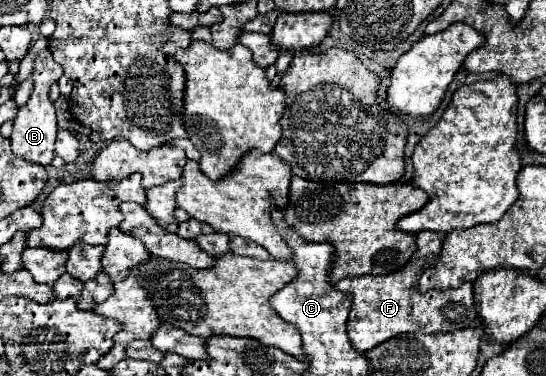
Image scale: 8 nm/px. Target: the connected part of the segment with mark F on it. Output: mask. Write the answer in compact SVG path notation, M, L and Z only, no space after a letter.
M421 231L417 233L417 245L419 251L411 261L397 273L391 275L361 275L353 279L345 279L349 283L335 285L335 289L345 289L353 295L353 307L351 317L347 321L347 333L361 353L377 347L379 343L401 335L401 333L451 333L455 329L473 327L479 319L475 301L473 301L473 285L465 283L457 289L447 291L429 291L429 293L417 293L417 281L421 277L421 271L431 269L441 253L441 237L433 231Z

